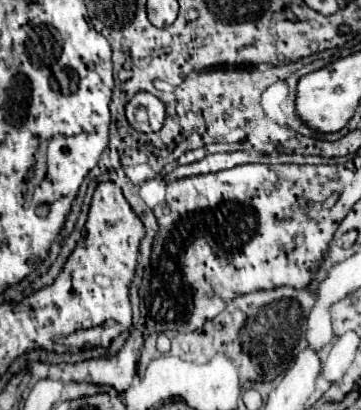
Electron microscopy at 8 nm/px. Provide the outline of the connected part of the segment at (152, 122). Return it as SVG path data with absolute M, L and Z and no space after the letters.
M137 93L125 107L131 127L143 133L153 133L163 127L165 105L151 93Z

